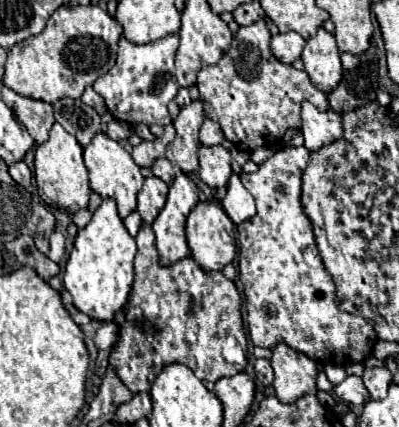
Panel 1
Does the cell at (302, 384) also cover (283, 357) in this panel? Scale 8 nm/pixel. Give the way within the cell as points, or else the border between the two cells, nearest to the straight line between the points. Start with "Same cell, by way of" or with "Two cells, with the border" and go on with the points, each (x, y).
Same cell, by way of (304, 380)

